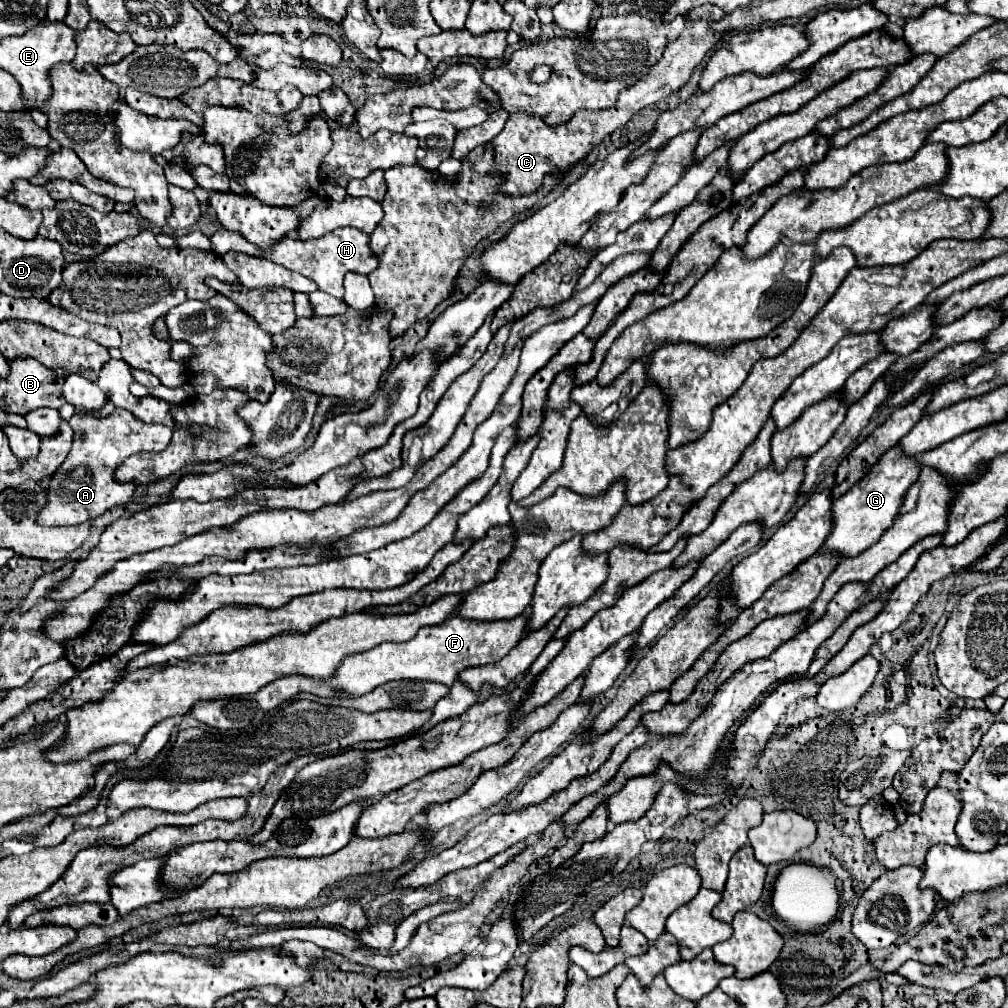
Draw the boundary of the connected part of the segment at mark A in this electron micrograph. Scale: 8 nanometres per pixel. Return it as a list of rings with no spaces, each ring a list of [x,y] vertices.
[[[116,408],[108,418],[92,418],[86,414],[74,414],[70,418],[70,426],[74,430],[72,448],[64,460],[64,464],[52,476],[52,484],[48,490],[48,504],[40,512],[40,522],[44,526],[58,524],[78,524],[90,518],[100,516],[102,512],[126,504],[136,490],[136,484],[120,484],[114,480],[116,468],[132,454],[138,452],[158,452],[164,450],[172,438],[172,430],[164,424],[144,424],[136,420],[132,412],[124,408]]]

